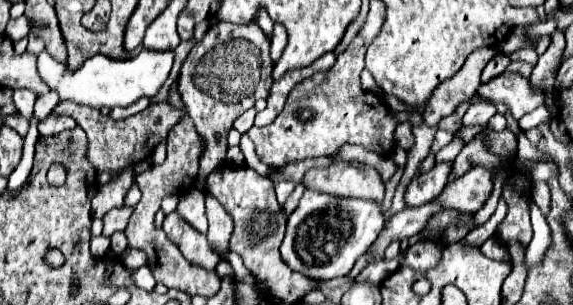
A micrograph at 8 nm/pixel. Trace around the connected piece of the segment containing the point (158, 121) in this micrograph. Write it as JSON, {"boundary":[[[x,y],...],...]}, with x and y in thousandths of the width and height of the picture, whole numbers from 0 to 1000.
{"boundary":[[[103,334],[99,354],[92,361],[96,380],[103,374],[117,374],[124,387],[131,387],[134,413],[141,413],[152,433],[155,452],[155,531],[166,544],[169,564],[201,564],[211,557],[225,538],[234,538],[260,518],[264,489],[260,466],[264,466],[264,439],[267,439],[267,492],[277,466],[284,466],[295,439],[295,426],[316,400],[316,387],[323,380],[319,361],[305,354],[295,334],[281,334],[281,341],[264,341],[257,348],[250,367],[218,387],[218,393],[197,393],[194,380],[180,380],[169,354],[159,348],[141,348],[134,334]]]}

